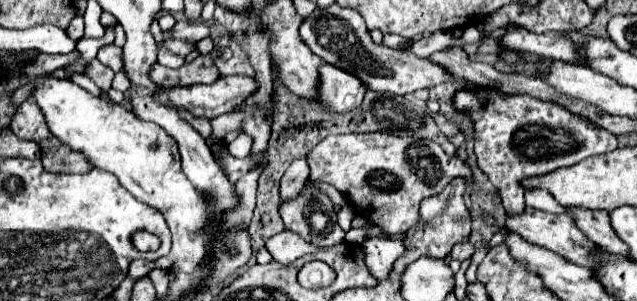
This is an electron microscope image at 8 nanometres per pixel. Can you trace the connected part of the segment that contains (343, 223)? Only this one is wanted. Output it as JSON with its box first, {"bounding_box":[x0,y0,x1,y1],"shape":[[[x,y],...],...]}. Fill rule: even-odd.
{"bounding_box":[337,205,355,232],"shape":[[[345,205],[345,207],[342,207],[337,213],[337,222],[345,232],[351,229],[351,219],[353,219],[353,215],[355,215],[355,211],[353,211],[349,205]]]}

